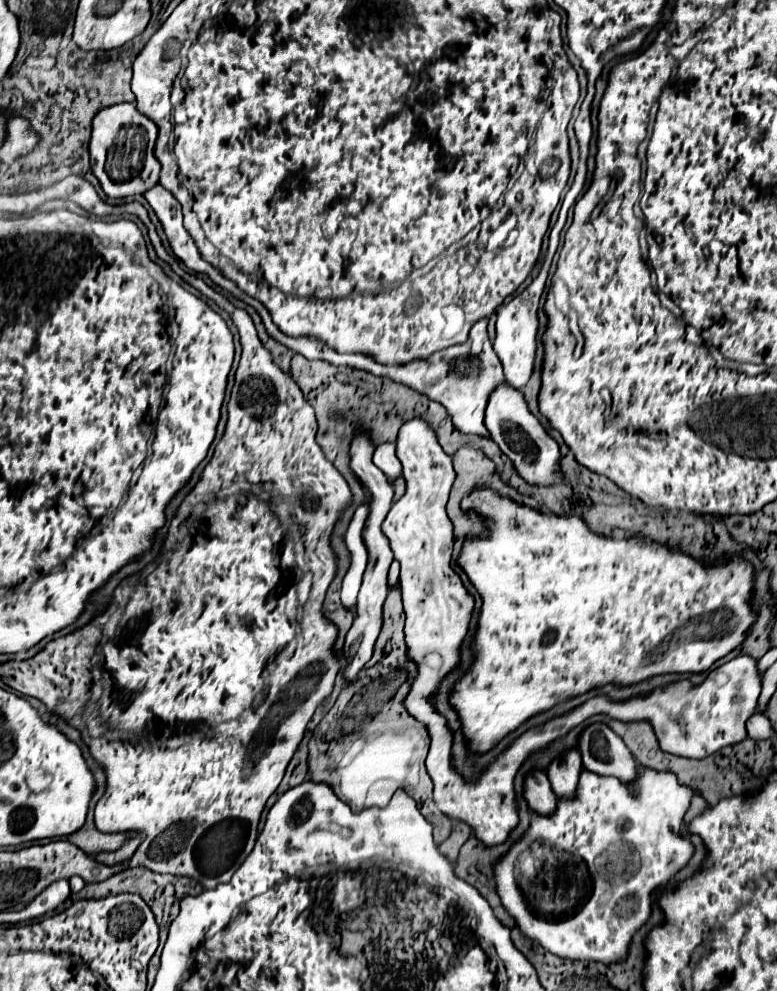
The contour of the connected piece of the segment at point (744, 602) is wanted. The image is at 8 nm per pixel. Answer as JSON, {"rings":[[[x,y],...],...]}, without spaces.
{"rings":[[[476,489],[468,497],[464,497],[462,509],[478,511],[482,517],[486,517],[488,529],[490,529],[490,537],[468,539],[464,543],[460,557],[458,557],[458,563],[462,565],[462,569],[466,571],[466,575],[470,577],[470,581],[474,583],[478,593],[482,595],[482,613],[478,619],[478,631],[476,631],[474,643],[472,643],[476,659],[474,659],[474,665],[460,679],[460,683],[456,685],[456,689],[450,697],[452,707],[458,711],[458,715],[462,719],[464,735],[472,743],[474,751],[482,753],[482,751],[492,749],[504,735],[514,731],[528,717],[550,709],[554,703],[558,703],[564,697],[584,693],[592,687],[602,687],[606,683],[628,685],[628,683],[636,683],[636,681],[642,681],[646,677],[660,675],[660,673],[706,671],[716,659],[724,657],[726,653],[730,653],[734,647],[738,647],[744,641],[744,633],[748,631],[748,627],[754,621],[754,619],[748,619],[748,615],[752,615],[750,605],[748,605],[748,597],[750,597],[750,591],[754,585],[752,583],[754,569],[750,563],[746,563],[738,557],[730,559],[726,565],[704,567],[702,563],[694,561],[692,557],[680,555],[676,551],[668,551],[662,545],[654,545],[654,543],[648,543],[648,541],[636,539],[636,537],[632,537],[632,539],[608,539],[608,537],[602,537],[602,535],[588,531],[586,523],[580,517],[544,515],[532,507],[518,505],[518,503],[510,501],[508,497],[502,497],[502,495],[498,495],[494,491],[486,491],[486,489]]]}

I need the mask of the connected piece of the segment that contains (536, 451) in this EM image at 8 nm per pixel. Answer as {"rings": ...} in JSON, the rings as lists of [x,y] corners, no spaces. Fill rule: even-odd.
{"rings":[[[504,383],[504,387],[498,387],[492,393],[492,399],[486,407],[486,427],[492,435],[492,441],[498,443],[498,447],[512,459],[516,471],[532,485],[548,487],[548,485],[560,485],[564,483],[564,473],[560,467],[560,445],[546,433],[546,429],[540,425],[540,421],[528,411],[528,405],[524,401],[524,395]]]}

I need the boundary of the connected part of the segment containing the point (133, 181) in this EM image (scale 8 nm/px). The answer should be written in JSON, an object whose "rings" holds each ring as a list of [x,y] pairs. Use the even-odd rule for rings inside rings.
{"rings":[[[120,103],[102,109],[92,121],[90,139],[90,163],[98,177],[104,193],[110,199],[128,199],[134,195],[144,195],[160,179],[160,161],[154,157],[158,129],[142,115],[134,103]]]}

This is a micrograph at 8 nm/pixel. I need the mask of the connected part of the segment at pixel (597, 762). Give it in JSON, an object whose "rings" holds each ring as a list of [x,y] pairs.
{"rings":[[[588,725],[578,739],[578,749],[584,767],[598,775],[620,775],[620,779],[632,779],[636,761],[624,741],[606,725]]]}

